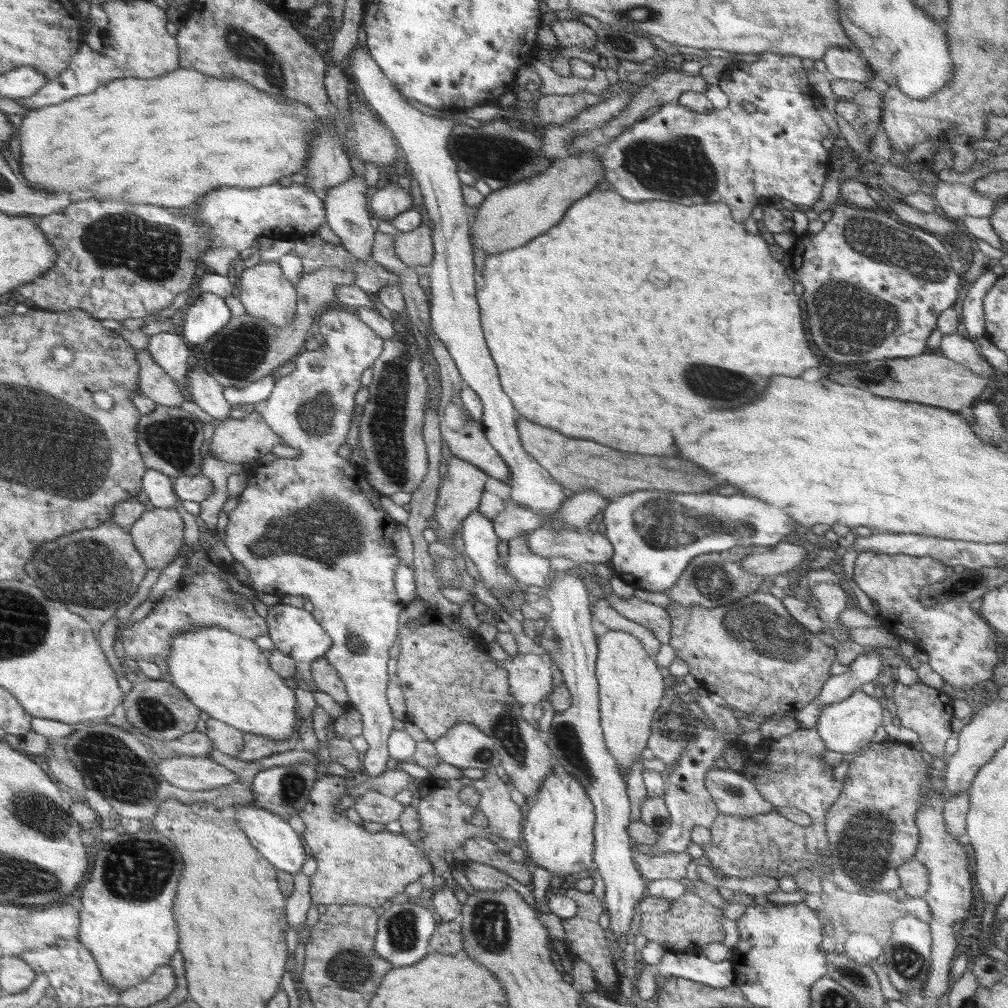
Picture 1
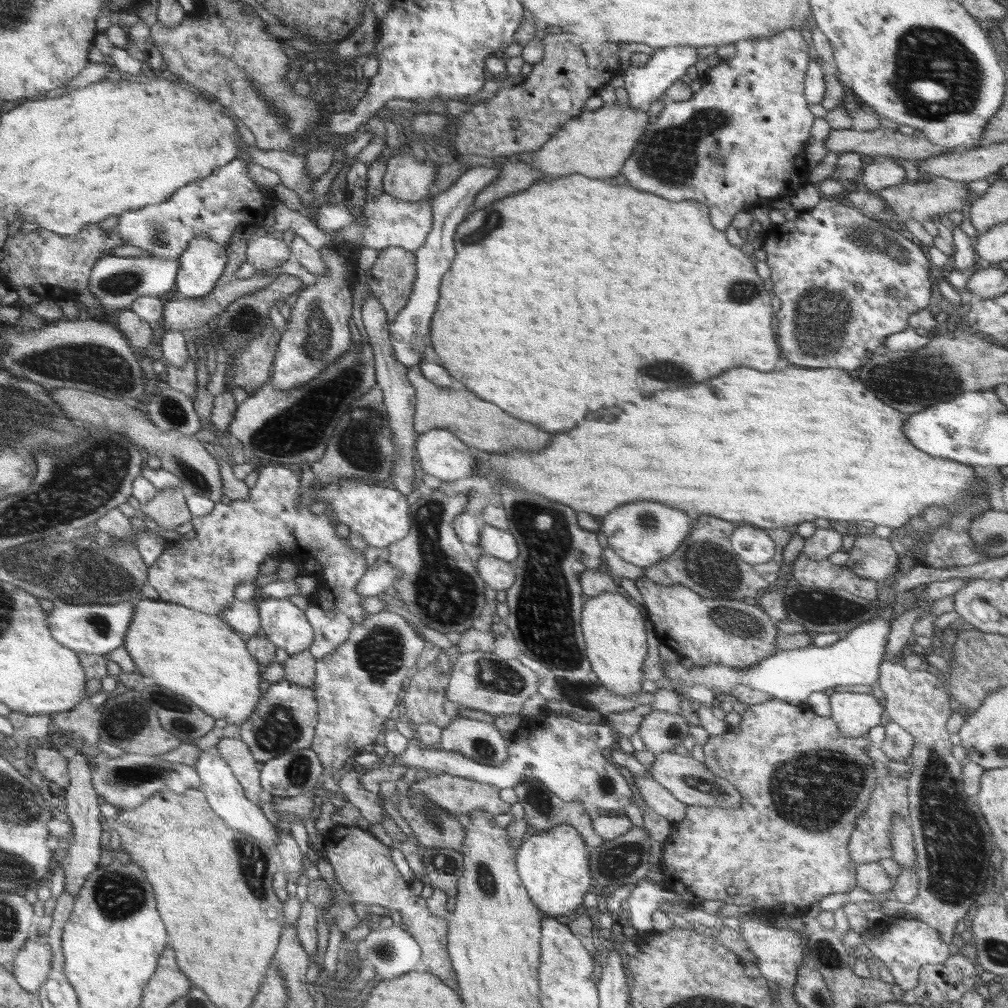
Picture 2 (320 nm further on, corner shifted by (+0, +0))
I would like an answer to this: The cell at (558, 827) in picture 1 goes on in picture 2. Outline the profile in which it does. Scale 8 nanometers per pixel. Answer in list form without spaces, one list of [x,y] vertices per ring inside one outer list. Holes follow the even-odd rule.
[[[560,825],[550,831],[542,833],[529,832],[518,850],[518,872],[521,873],[522,881],[525,882],[525,888],[530,894],[531,900],[542,909],[546,916],[568,916],[582,904],[584,894],[592,886],[592,880],[588,874],[588,852],[586,852],[586,842],[582,841],[582,834],[570,825]]]

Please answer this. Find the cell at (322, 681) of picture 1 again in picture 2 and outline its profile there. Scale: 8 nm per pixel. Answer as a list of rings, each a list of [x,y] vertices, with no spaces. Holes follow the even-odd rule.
[[[308,649],[289,655],[282,663],[284,669],[282,680],[313,688],[316,682],[316,660]]]

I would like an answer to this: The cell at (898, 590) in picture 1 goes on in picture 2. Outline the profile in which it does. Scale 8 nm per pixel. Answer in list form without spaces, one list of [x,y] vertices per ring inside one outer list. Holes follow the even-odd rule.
[[[857,533],[848,556],[846,566],[862,578],[882,582],[897,572],[899,557],[888,538]]]

